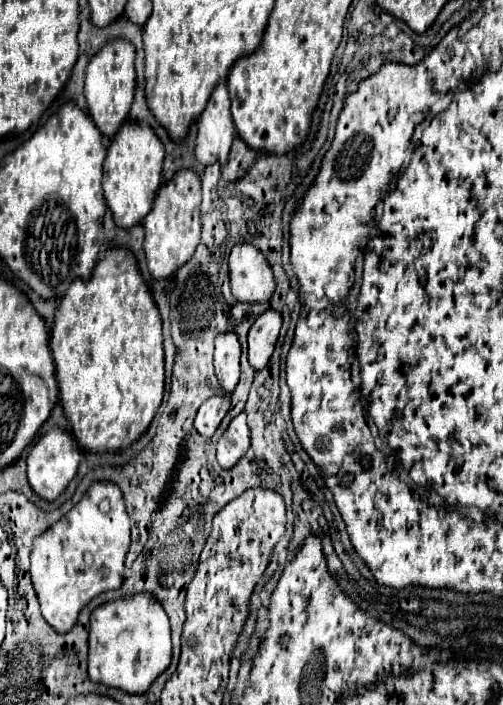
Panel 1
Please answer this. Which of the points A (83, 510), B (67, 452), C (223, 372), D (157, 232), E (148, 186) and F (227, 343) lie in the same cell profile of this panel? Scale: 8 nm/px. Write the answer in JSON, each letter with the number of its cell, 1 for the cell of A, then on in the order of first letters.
{"A":1,"B":2,"C":3,"D":4,"E":5,"F":3}

